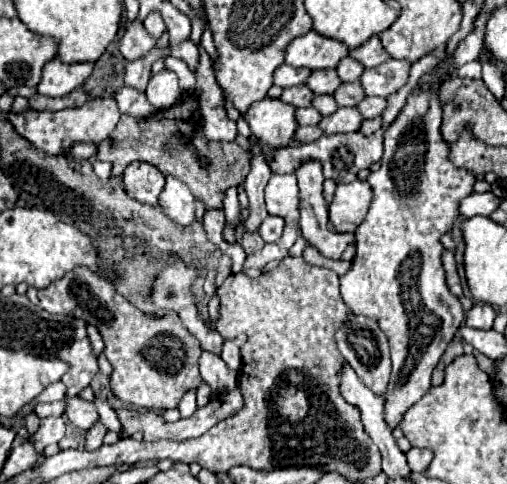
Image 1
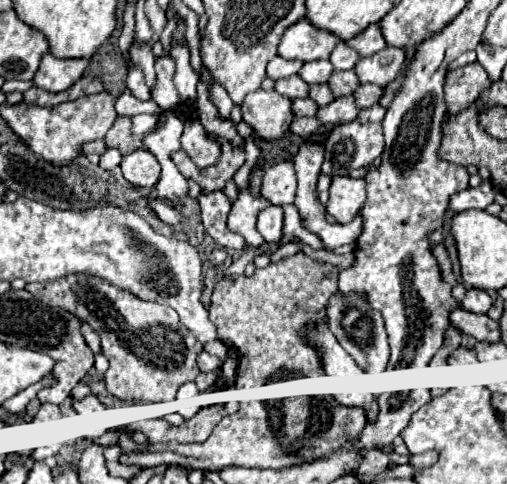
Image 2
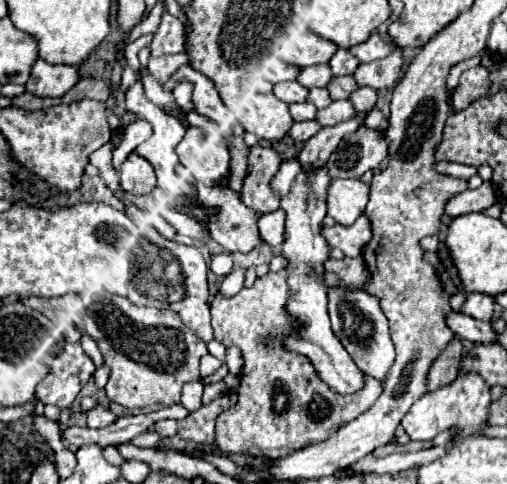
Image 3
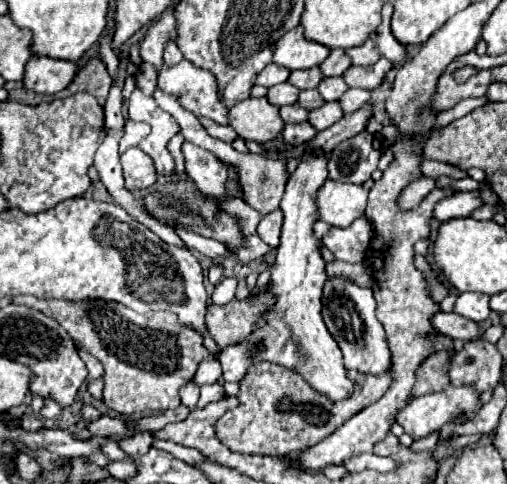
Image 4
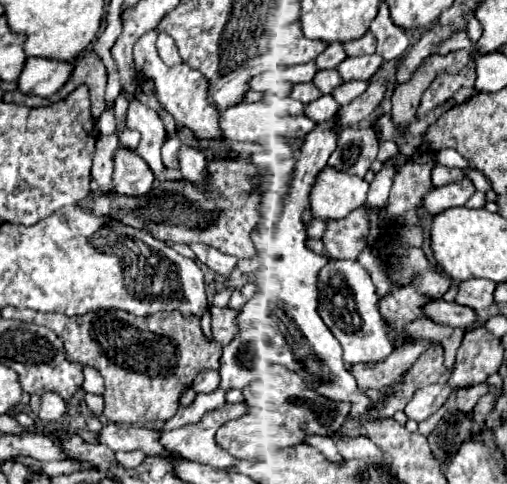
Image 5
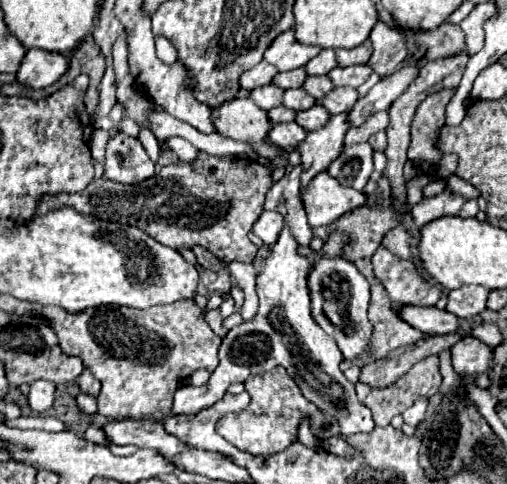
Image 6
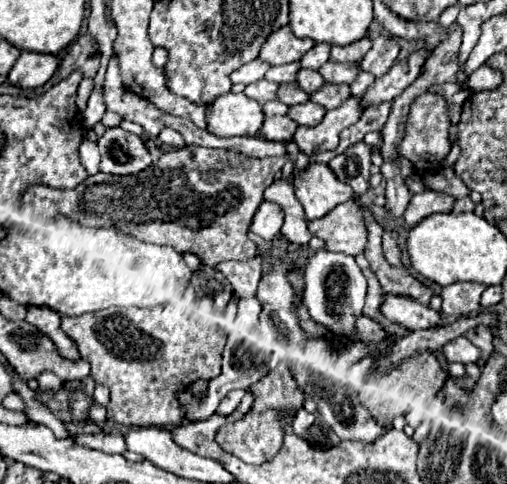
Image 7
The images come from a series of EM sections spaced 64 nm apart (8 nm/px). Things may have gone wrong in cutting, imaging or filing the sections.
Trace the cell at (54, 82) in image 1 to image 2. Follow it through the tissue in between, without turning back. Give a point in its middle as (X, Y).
(53, 76)

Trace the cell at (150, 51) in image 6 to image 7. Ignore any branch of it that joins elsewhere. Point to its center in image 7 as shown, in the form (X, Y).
(130, 9)

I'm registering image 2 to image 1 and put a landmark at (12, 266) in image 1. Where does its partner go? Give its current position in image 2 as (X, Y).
(11, 258)

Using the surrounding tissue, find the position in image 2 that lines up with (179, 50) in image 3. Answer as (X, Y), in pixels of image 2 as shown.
(181, 42)

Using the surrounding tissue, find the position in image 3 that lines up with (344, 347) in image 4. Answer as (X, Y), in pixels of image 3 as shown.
(347, 344)

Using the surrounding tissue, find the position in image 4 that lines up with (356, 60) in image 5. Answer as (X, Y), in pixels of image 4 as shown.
(355, 67)

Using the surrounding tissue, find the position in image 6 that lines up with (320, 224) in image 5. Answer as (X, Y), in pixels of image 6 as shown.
(318, 233)

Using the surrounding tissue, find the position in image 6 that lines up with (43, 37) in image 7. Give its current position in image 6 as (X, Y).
(49, 34)

